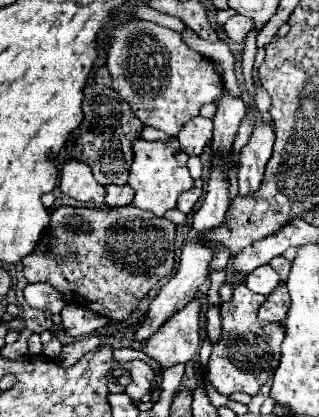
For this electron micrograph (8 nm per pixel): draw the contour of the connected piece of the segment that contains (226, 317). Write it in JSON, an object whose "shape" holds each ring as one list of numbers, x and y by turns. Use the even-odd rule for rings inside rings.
{"shape":[[236,286,234,296,222,302,222,332,212,344,212,354,208,362,208,382,224,396,232,392,246,392,256,396,262,384,274,376,280,364,280,344,284,340,284,326,278,322,260,322,258,308,264,304,266,296,254,294,246,286]]}

